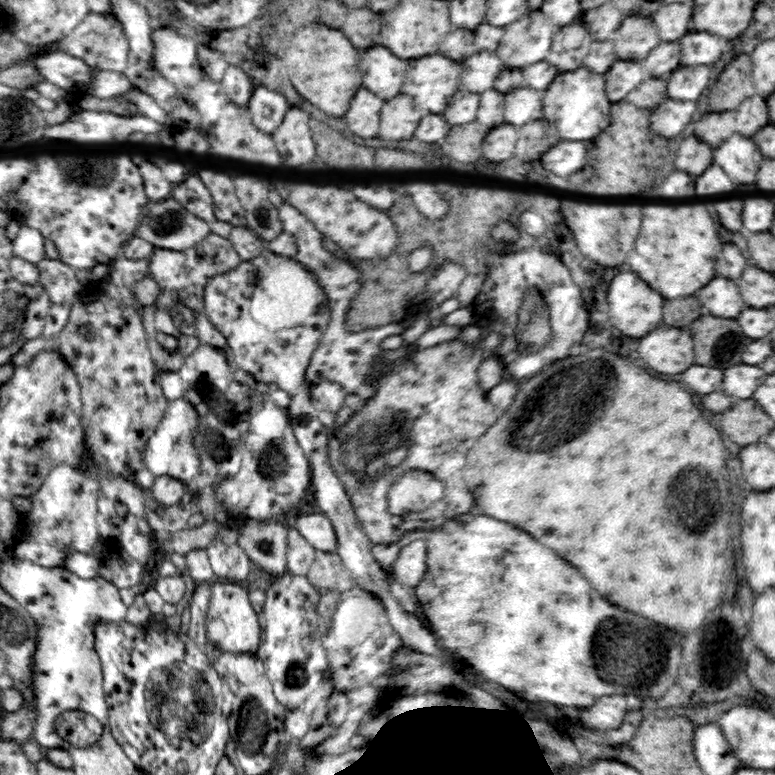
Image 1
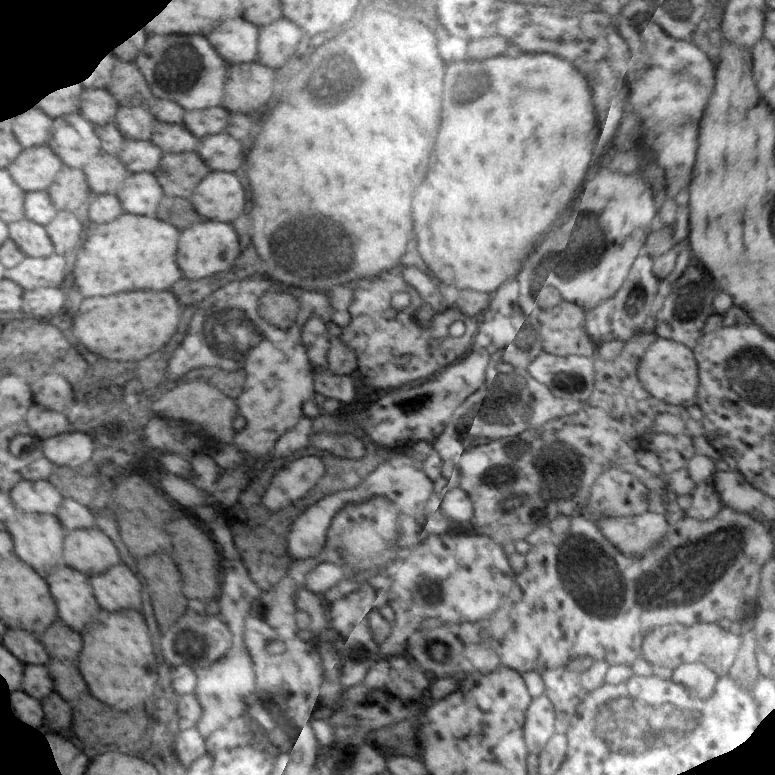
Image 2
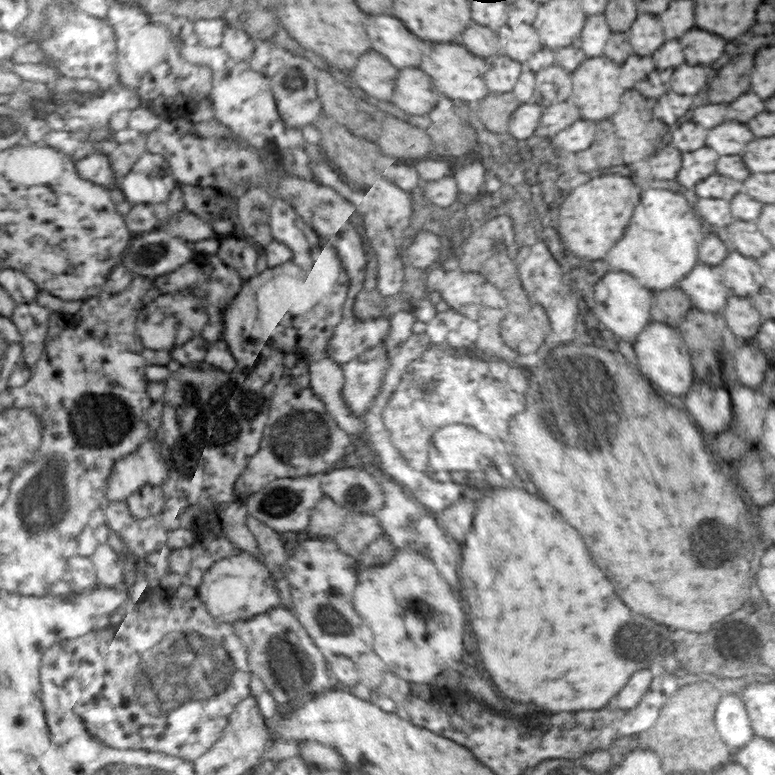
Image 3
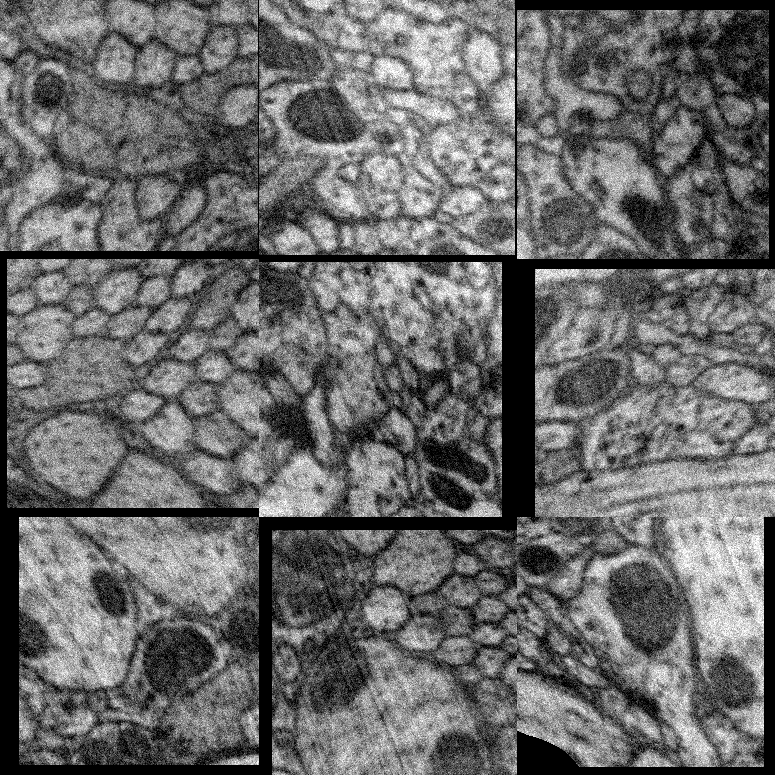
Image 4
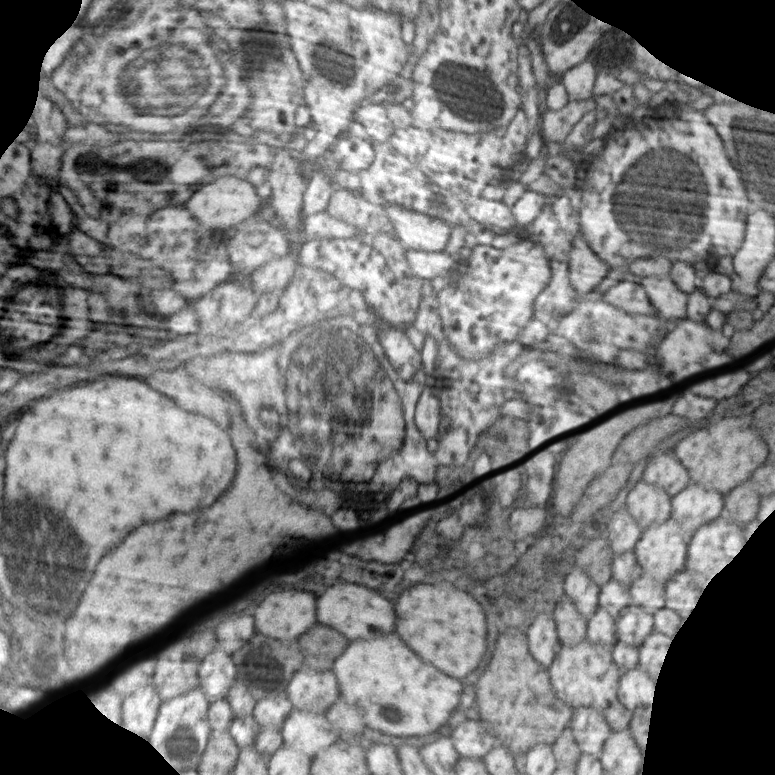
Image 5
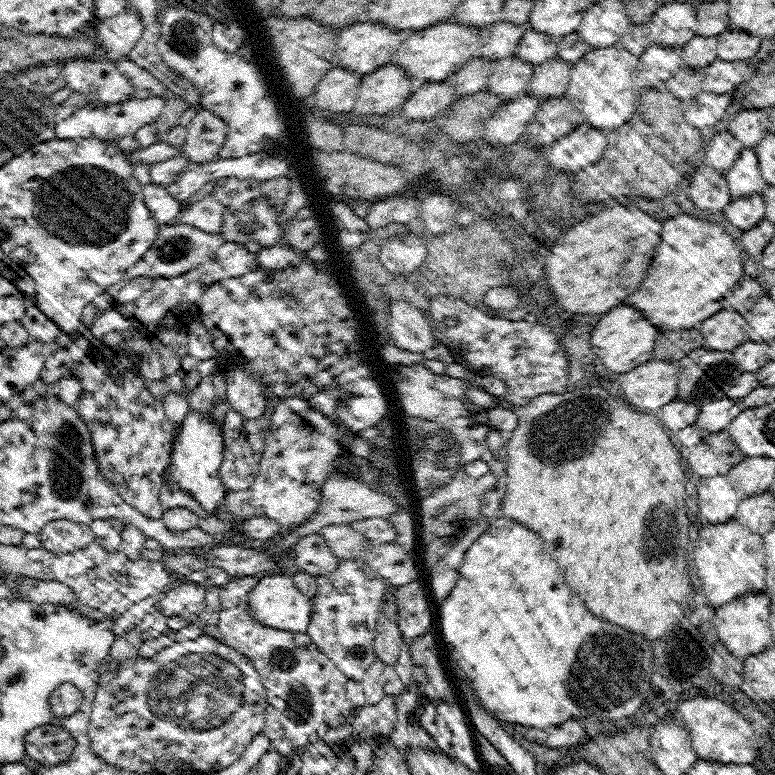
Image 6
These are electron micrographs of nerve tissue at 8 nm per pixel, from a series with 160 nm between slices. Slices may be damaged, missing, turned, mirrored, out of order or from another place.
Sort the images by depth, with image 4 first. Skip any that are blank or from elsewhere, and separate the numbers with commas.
4, 2, 3, 1, 6, 5

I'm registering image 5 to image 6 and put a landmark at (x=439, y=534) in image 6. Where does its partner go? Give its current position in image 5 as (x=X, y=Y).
(x=256, y=413)

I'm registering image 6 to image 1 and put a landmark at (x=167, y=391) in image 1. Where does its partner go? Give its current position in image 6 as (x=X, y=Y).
(x=170, y=422)

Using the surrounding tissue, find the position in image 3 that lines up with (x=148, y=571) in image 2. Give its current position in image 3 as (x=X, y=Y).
(x=371, y=113)

